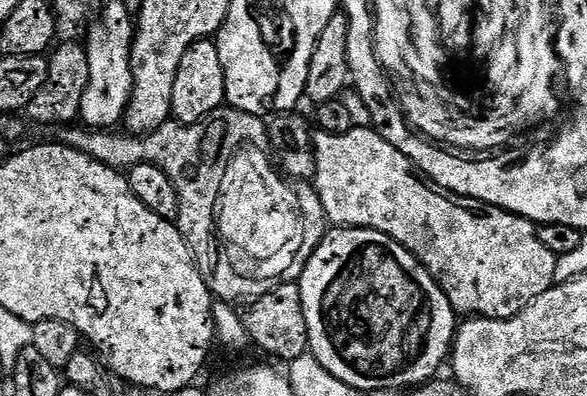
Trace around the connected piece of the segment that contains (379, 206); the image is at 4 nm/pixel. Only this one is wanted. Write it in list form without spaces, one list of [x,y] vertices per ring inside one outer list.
[[[355,126],[347,134],[339,134],[338,136],[332,136],[329,132],[318,131],[313,142],[313,162],[315,167],[311,183],[317,189],[317,197],[325,211],[326,221],[338,228],[370,228],[379,234],[387,234],[387,238],[399,242],[399,246],[403,246],[416,260],[425,265],[425,269],[429,271],[431,278],[443,290],[447,302],[451,302],[453,311],[462,317],[509,320],[513,316],[518,316],[531,302],[535,302],[535,298],[539,298],[548,288],[553,287],[558,256],[539,240],[538,225],[534,224],[532,220],[524,220],[522,216],[517,216],[513,212],[496,208],[494,204],[485,204],[481,200],[469,200],[466,196],[456,197],[446,192],[444,188],[438,188],[432,183],[426,182],[419,175],[414,164],[398,148],[391,146],[391,142],[384,140],[377,133],[376,128]]]

